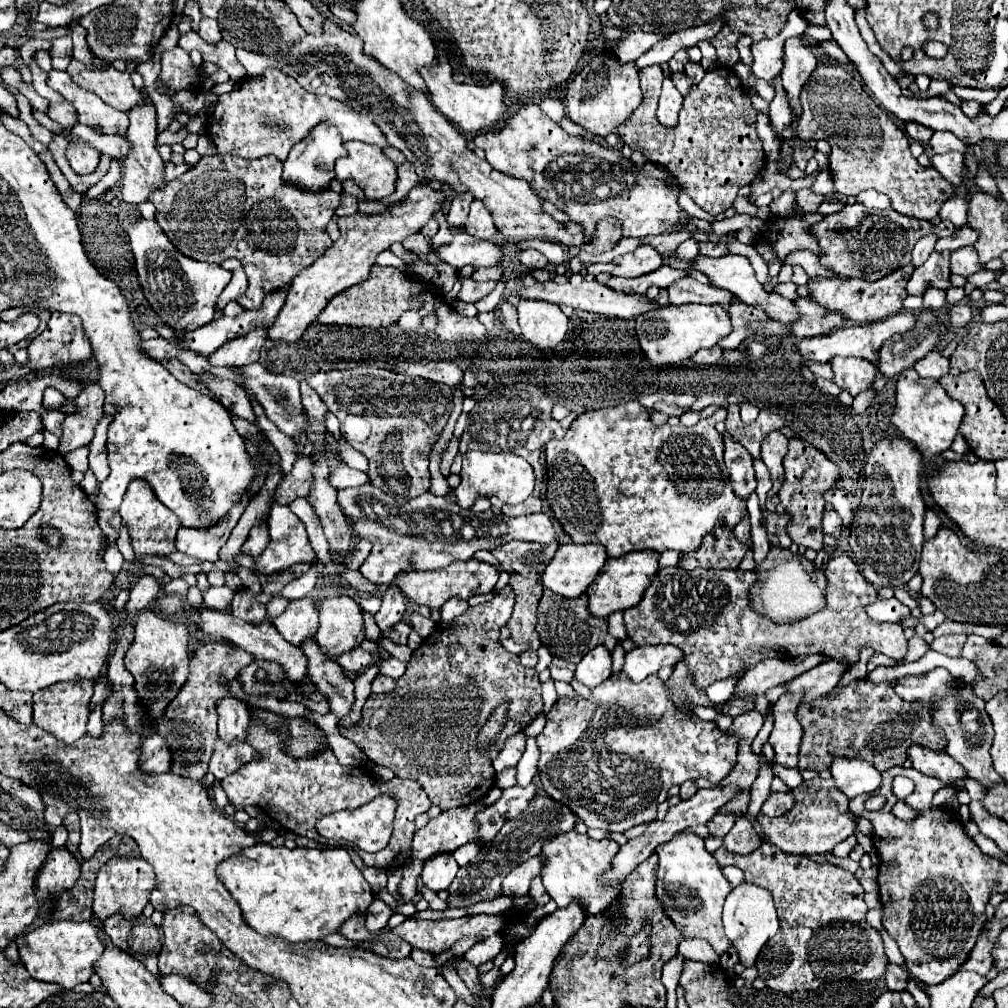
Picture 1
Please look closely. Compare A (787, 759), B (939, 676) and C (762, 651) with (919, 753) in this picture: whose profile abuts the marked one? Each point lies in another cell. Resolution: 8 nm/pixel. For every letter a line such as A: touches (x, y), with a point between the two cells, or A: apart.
A: apart
B: touches (956, 762)
C: apart

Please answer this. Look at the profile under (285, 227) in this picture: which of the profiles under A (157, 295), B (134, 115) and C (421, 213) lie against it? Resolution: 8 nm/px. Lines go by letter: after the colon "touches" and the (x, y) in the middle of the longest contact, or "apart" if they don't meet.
A: touches (178, 249)
B: touches (155, 190)
C: touches (312, 263)

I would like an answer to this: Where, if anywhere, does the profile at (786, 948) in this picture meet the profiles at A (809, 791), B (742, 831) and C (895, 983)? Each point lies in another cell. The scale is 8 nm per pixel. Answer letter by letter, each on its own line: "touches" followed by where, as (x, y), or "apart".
A: touches (784, 851)
B: touches (740, 853)
C: touches (885, 971)

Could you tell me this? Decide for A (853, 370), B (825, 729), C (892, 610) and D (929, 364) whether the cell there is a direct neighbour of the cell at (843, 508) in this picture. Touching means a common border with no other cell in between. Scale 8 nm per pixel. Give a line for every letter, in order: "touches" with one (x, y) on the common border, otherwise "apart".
A: apart
B: apart
C: apart
D: apart

